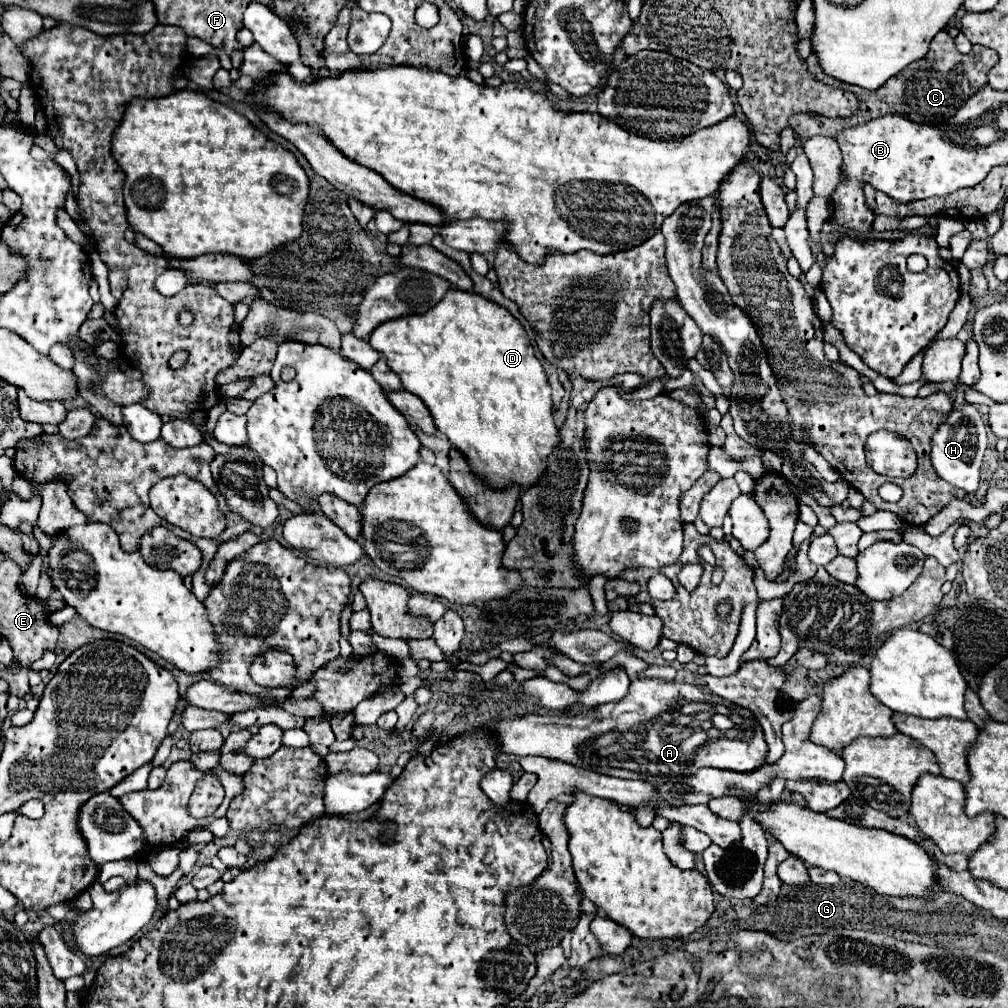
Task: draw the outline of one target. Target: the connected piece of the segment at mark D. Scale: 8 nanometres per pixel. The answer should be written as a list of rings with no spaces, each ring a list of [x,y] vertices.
[[[451,288],[427,314],[389,320],[375,328],[369,344],[387,358],[391,370],[401,378],[403,388],[423,400],[435,426],[465,456],[471,472],[489,488],[501,490],[517,484],[523,492],[537,484],[547,470],[547,456],[559,444],[559,430],[553,422],[551,386],[523,326],[503,306],[485,300],[481,294]]]

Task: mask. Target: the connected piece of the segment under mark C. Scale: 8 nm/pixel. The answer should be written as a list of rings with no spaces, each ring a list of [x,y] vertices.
[[[943,30],[931,40],[931,48],[929,48],[925,58],[917,60],[915,64],[909,64],[903,72],[899,72],[899,76],[893,76],[891,80],[887,80],[887,84],[883,88],[869,92],[869,90],[863,90],[859,86],[851,86],[851,84],[845,84],[839,82],[839,80],[831,80],[821,70],[815,54],[810,54],[807,58],[810,74],[818,81],[833,88],[853,92],[859,100],[859,110],[851,118],[821,118],[821,116],[805,114],[805,118],[799,120],[799,114],[795,114],[795,116],[791,116],[789,126],[793,130],[797,130],[799,134],[803,134],[801,140],[807,140],[807,136],[811,136],[811,134],[837,136],[837,132],[841,132],[847,126],[859,126],[859,124],[865,124],[865,122],[869,122],[877,116],[885,116],[885,114],[901,114],[901,116],[905,116],[913,122],[921,122],[921,124],[941,124],[941,118],[951,118],[955,114],[955,110],[961,108],[961,104],[979,86],[987,84],[987,74],[997,64],[997,60],[999,60],[997,52],[991,52],[989,48],[983,48],[983,46],[977,46],[977,44],[973,46],[973,50],[969,54],[961,54],[955,48],[953,38]]]

